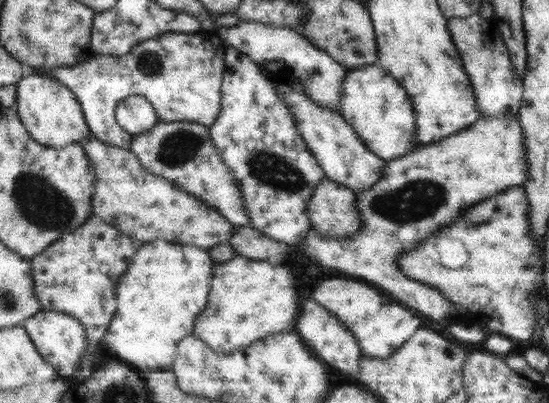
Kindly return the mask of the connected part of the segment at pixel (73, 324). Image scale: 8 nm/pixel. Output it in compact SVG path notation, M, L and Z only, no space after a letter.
M40 310L24 321L24 328L38 351L37 356L51 364L62 379L70 381L70 378L76 375L82 357L88 349L88 339L83 324L76 317L65 313Z

